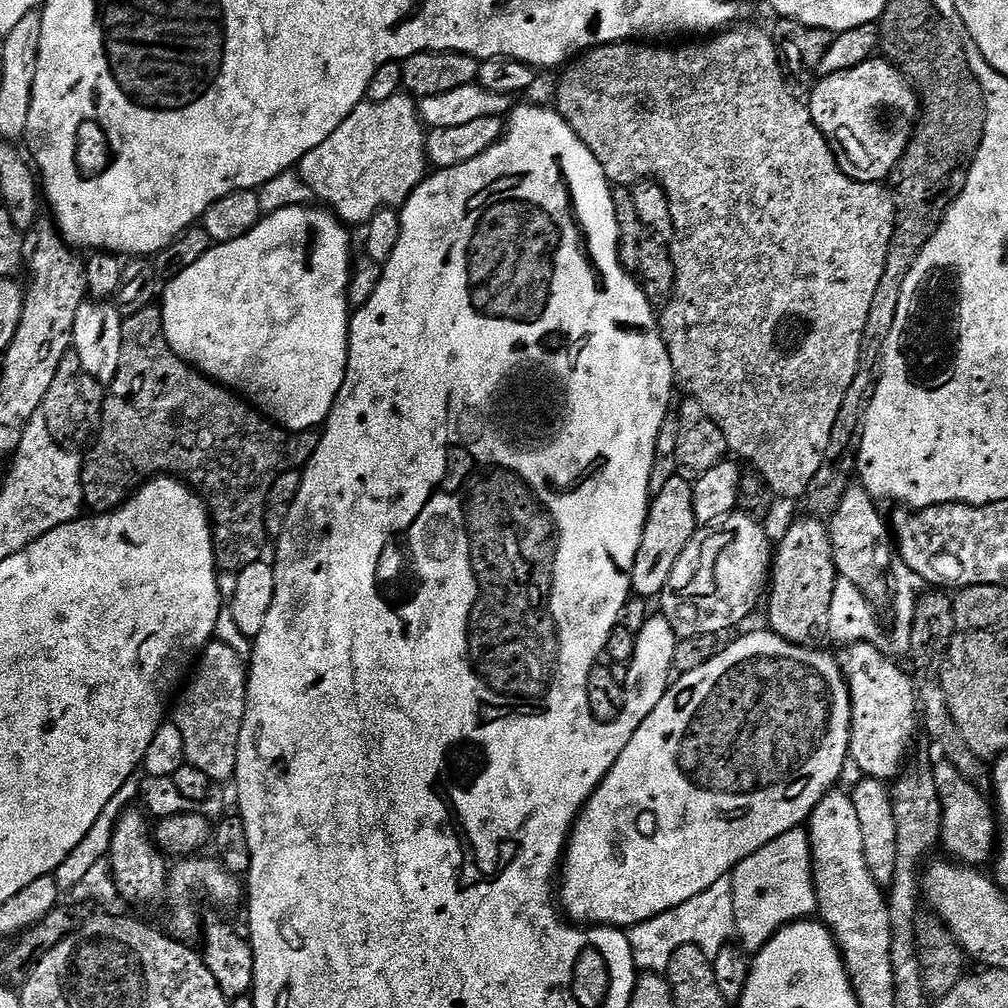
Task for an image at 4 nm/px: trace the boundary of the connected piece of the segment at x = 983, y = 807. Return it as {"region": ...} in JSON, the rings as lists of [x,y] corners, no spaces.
{"region":[[[940,762],[932,769],[942,802],[940,844],[953,861],[969,866],[984,866],[993,859],[998,848],[998,820],[993,805],[980,793],[981,789],[962,775],[954,765]]]}

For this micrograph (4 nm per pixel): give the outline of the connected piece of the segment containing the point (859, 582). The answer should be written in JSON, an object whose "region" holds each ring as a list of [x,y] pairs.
{"region":[[[853,482],[842,494],[842,502],[838,502],[838,510],[834,510],[832,519],[827,521],[827,526],[832,539],[832,553],[839,579],[854,582],[858,590],[862,590],[864,597],[873,605],[881,606],[880,604],[886,603],[887,600],[889,603],[890,600],[890,573],[894,568],[894,540],[890,535],[890,528],[885,517],[884,520],[880,517],[880,512],[876,507],[878,507],[877,501],[866,491],[864,485]]]}

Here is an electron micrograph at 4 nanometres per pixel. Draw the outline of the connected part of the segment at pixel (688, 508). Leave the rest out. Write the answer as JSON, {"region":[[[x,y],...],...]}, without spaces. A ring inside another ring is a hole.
{"region":[[[677,475],[651,497],[648,517],[640,529],[640,545],[632,557],[632,592],[637,597],[659,597],[670,582],[670,574],[674,574],[674,566],[678,566],[678,558],[682,558],[682,550],[698,530],[692,486],[693,481]]]}

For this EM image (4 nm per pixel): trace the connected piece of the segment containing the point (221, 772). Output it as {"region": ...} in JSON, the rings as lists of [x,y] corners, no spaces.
{"region":[[[213,639],[200,653],[198,667],[183,685],[184,693],[176,704],[174,722],[178,730],[182,730],[182,740],[186,742],[184,759],[190,766],[202,770],[212,782],[228,780],[231,776],[233,779],[238,772],[242,722],[248,715],[249,669],[244,668],[244,663],[245,657]]]}

